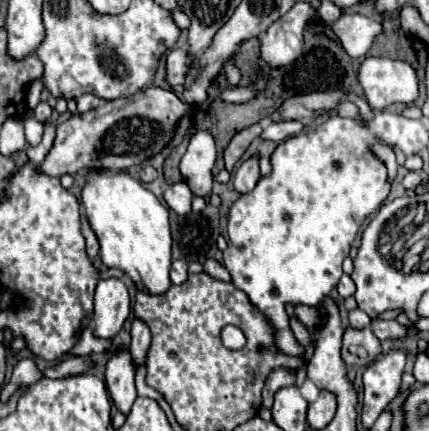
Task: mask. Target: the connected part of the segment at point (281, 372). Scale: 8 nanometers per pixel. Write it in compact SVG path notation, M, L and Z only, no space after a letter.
M275 368L265 380L265 386L261 392L261 406L271 408L275 390L283 386L293 386L293 384L295 384L295 372L291 368Z

